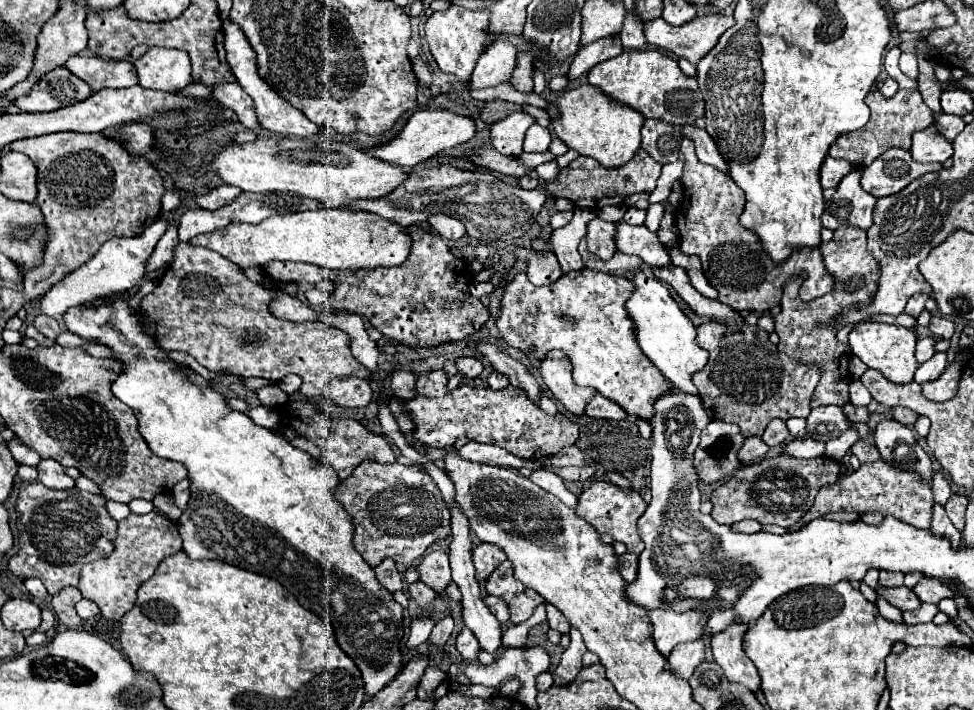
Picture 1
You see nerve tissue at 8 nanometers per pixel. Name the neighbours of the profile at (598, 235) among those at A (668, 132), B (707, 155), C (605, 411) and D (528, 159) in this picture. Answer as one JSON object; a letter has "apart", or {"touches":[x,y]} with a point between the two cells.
{"A":"apart","B":"apart","C":"apart","D":"apart"}

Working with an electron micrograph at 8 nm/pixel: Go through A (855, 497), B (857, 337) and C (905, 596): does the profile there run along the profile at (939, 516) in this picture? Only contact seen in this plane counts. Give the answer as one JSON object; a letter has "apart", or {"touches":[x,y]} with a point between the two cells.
{"A":{"touches":[931,516]},"B":"apart","C":"apart"}

